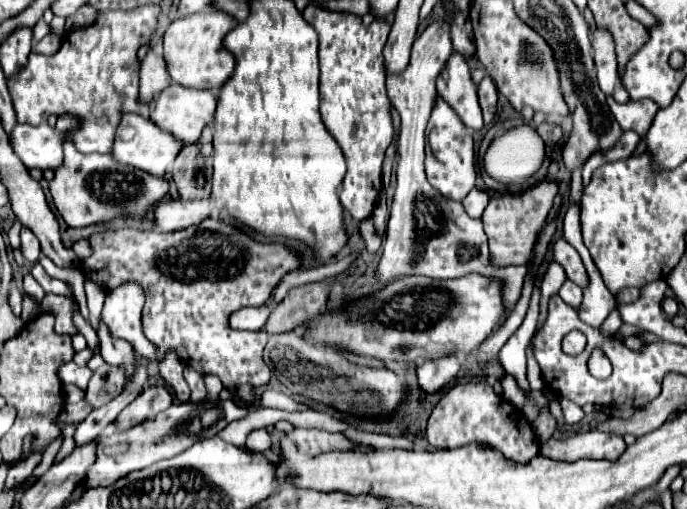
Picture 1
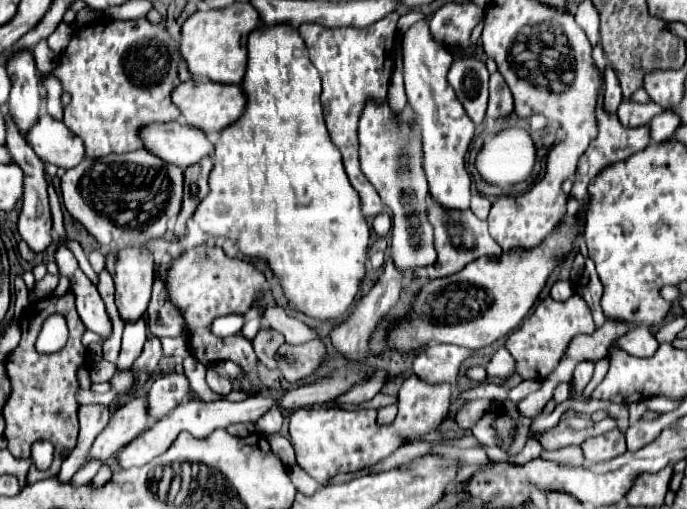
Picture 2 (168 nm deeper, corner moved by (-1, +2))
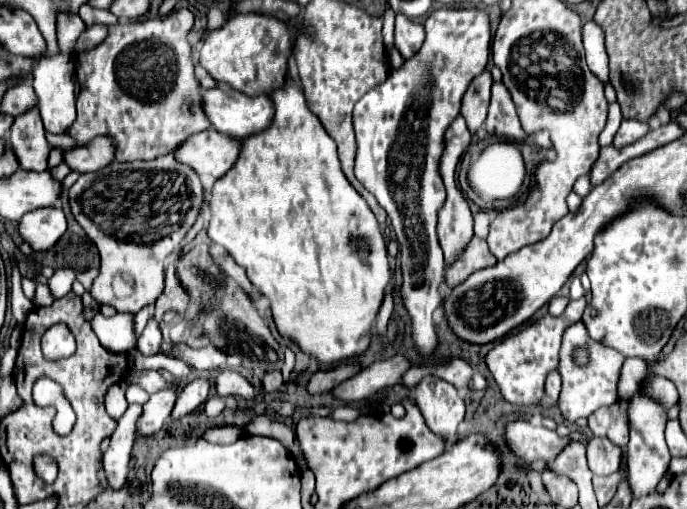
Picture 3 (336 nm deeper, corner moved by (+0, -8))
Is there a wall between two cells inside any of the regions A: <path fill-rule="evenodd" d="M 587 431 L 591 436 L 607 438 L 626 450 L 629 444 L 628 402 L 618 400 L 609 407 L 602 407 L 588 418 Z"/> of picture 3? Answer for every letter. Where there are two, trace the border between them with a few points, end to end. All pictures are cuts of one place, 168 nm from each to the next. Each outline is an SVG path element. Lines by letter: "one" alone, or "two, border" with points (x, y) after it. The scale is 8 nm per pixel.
A: one

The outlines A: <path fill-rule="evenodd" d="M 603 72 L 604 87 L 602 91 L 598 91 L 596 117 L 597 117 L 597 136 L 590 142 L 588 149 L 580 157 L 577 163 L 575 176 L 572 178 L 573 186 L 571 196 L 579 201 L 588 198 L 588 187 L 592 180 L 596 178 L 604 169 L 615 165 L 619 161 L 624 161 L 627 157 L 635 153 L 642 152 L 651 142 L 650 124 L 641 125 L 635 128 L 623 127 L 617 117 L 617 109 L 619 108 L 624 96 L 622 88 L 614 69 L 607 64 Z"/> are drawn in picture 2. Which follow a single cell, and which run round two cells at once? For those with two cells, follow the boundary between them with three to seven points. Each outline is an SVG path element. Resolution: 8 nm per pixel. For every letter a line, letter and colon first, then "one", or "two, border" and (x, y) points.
A: two, border (602, 91), (602, 106), (610, 113), (616, 114)

